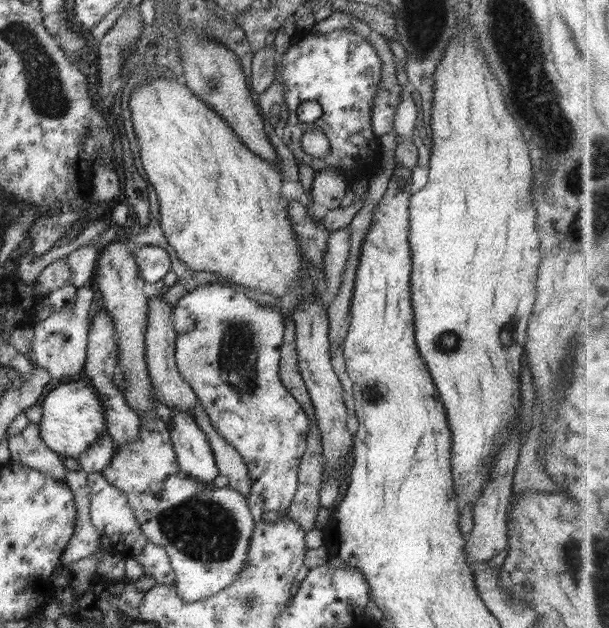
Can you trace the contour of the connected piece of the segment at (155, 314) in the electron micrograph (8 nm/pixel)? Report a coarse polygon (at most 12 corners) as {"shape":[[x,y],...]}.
{"shape":[[163,294],[149,300],[145,362],[157,399],[192,416],[200,401],[179,374]]}

